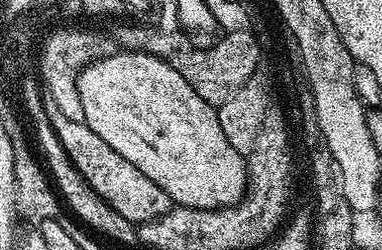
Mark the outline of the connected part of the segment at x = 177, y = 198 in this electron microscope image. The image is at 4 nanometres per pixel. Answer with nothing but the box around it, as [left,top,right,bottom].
[78,51,246,210]

